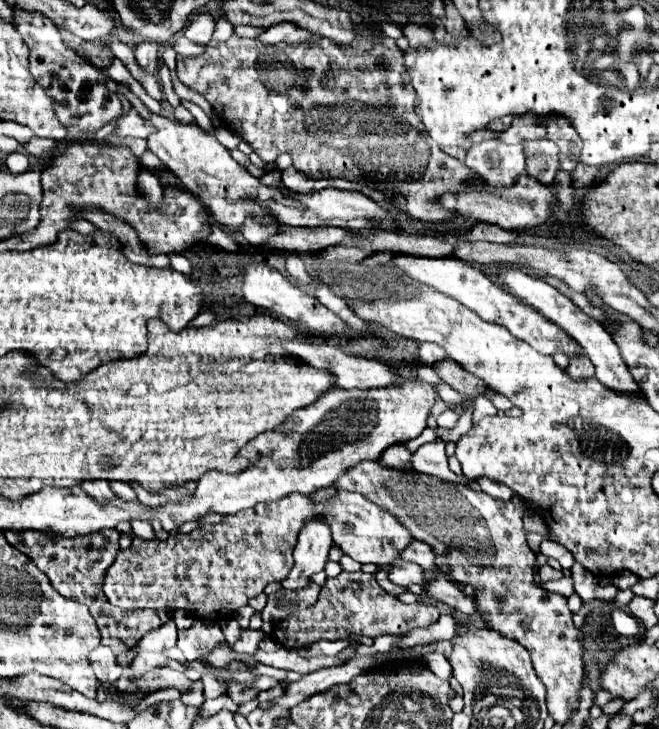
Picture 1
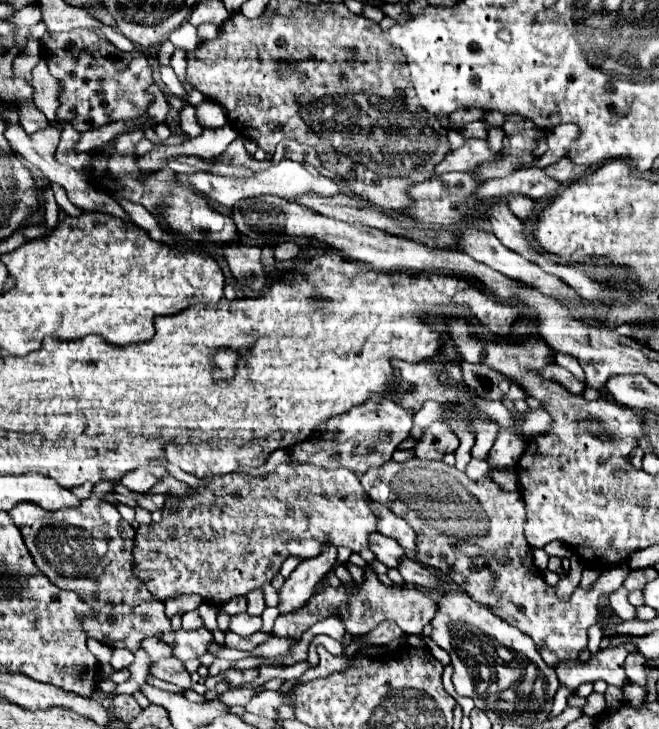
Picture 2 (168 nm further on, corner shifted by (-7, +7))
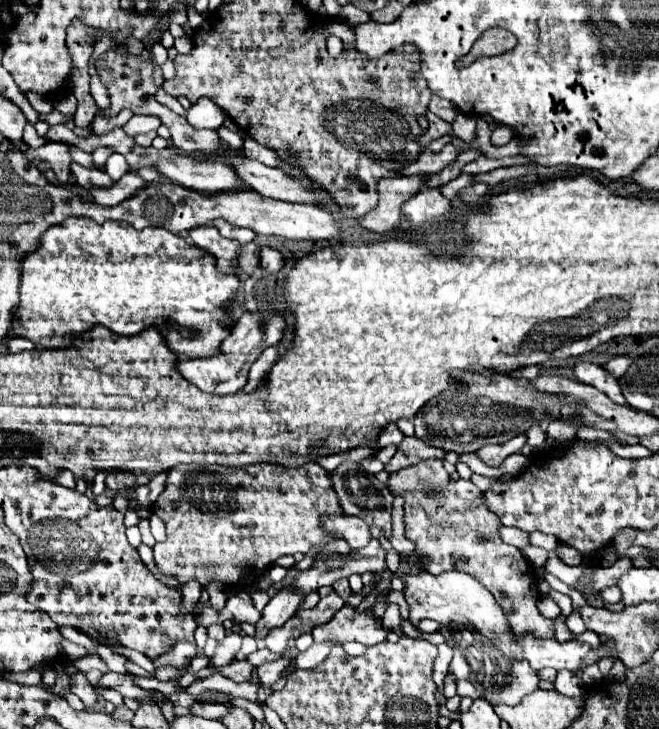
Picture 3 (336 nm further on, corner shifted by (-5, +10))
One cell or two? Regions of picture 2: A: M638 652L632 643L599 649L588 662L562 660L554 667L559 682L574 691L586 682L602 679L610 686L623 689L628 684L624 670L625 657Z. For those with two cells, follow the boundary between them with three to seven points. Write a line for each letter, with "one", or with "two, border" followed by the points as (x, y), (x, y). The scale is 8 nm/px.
A: one

